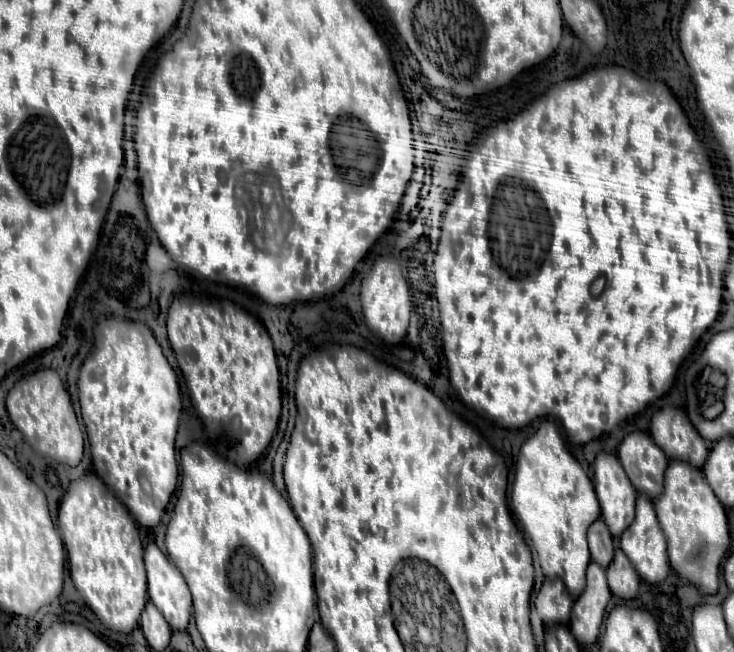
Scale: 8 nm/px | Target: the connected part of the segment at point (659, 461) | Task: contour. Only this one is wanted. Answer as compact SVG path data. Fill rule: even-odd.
M631 431L619 445L617 457L627 471L633 487L647 493L651 499L659 497L663 491L663 473L667 469L669 457L651 435L645 431Z

